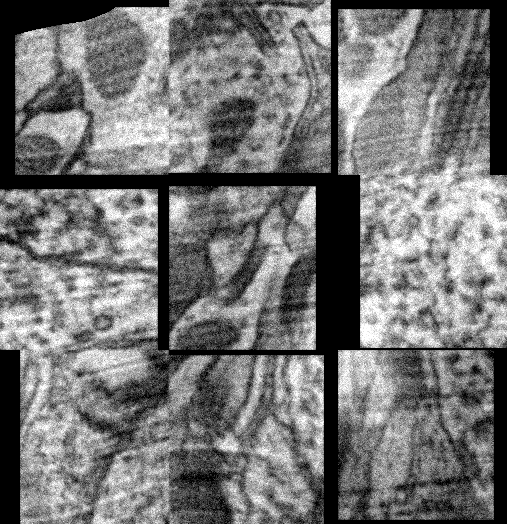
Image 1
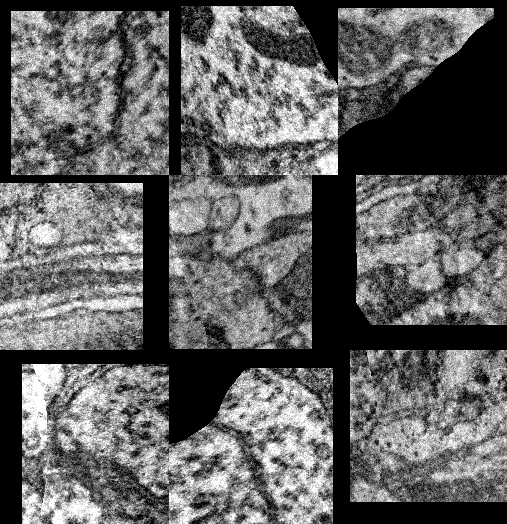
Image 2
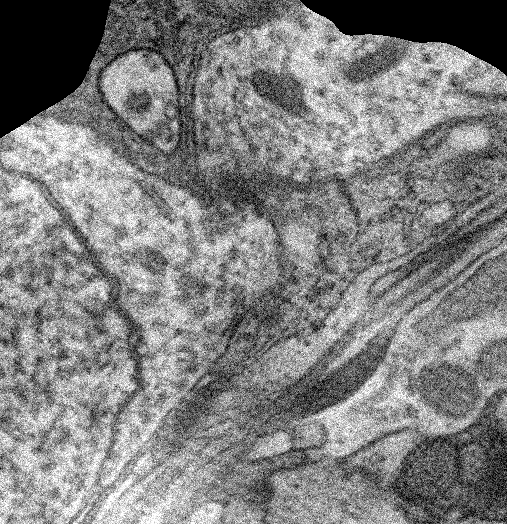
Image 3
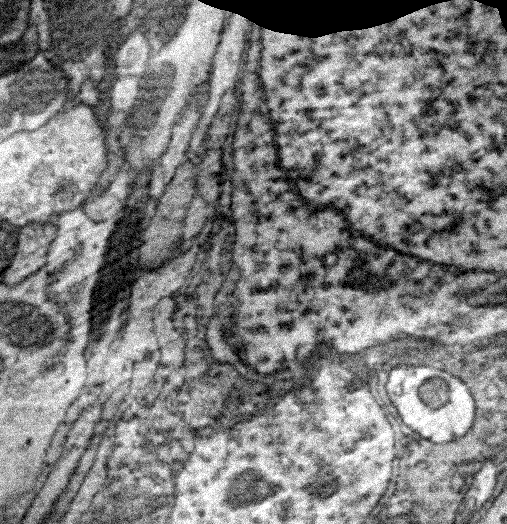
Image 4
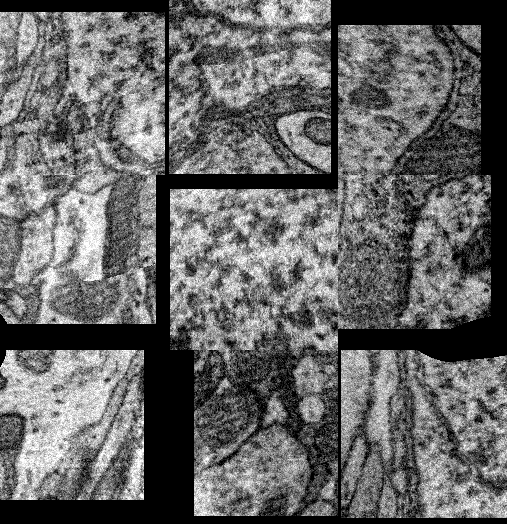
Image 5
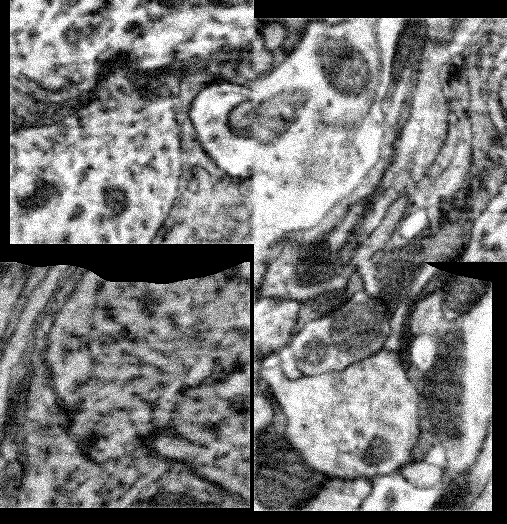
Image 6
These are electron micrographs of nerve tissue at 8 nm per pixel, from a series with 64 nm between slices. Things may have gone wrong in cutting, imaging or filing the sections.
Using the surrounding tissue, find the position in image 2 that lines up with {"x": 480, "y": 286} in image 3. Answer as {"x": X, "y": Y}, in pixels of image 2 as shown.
{"x": 62, "y": 329}

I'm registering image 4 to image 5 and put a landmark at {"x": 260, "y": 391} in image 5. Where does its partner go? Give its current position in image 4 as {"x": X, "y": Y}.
{"x": 76, "y": 68}

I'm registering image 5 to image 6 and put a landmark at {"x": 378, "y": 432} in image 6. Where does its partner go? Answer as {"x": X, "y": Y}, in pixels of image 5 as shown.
{"x": 268, "y": 497}

